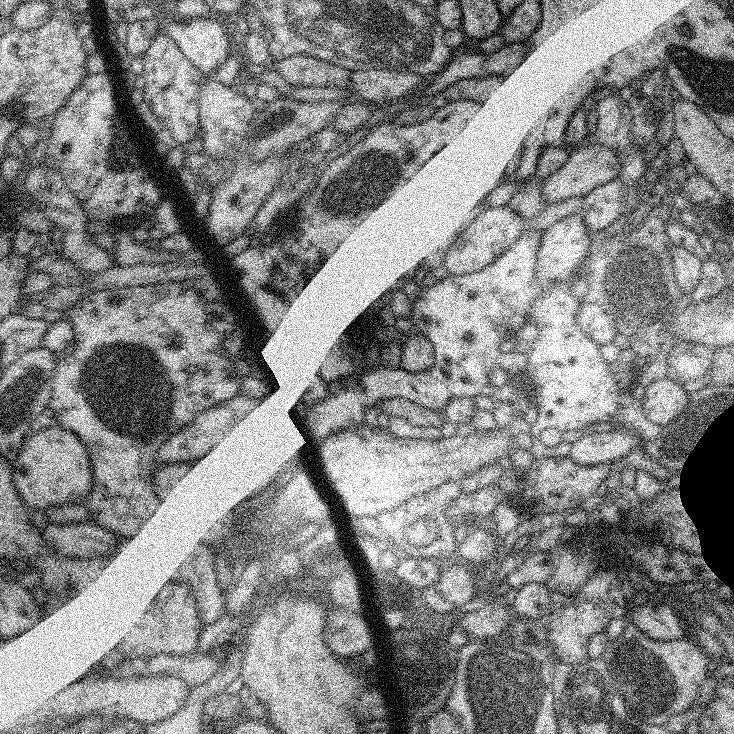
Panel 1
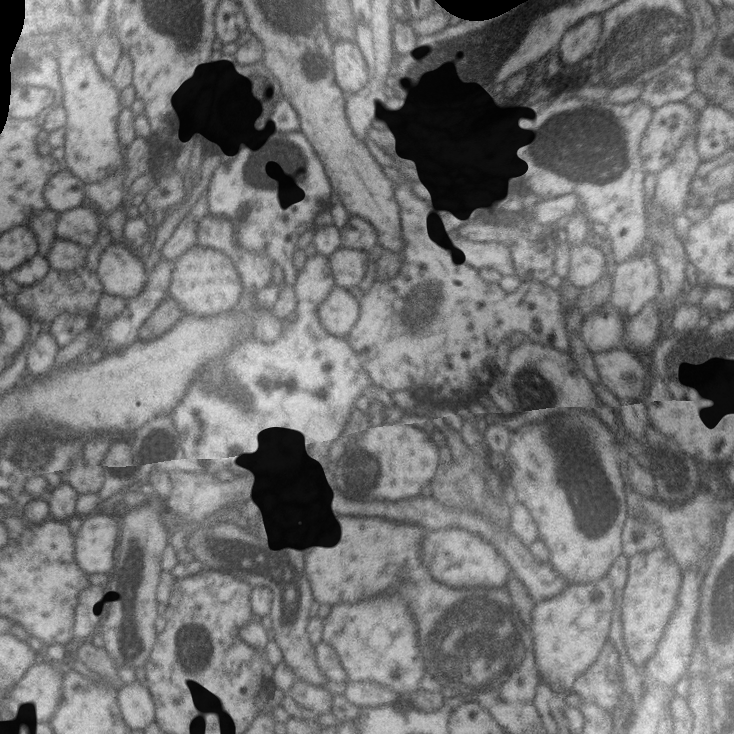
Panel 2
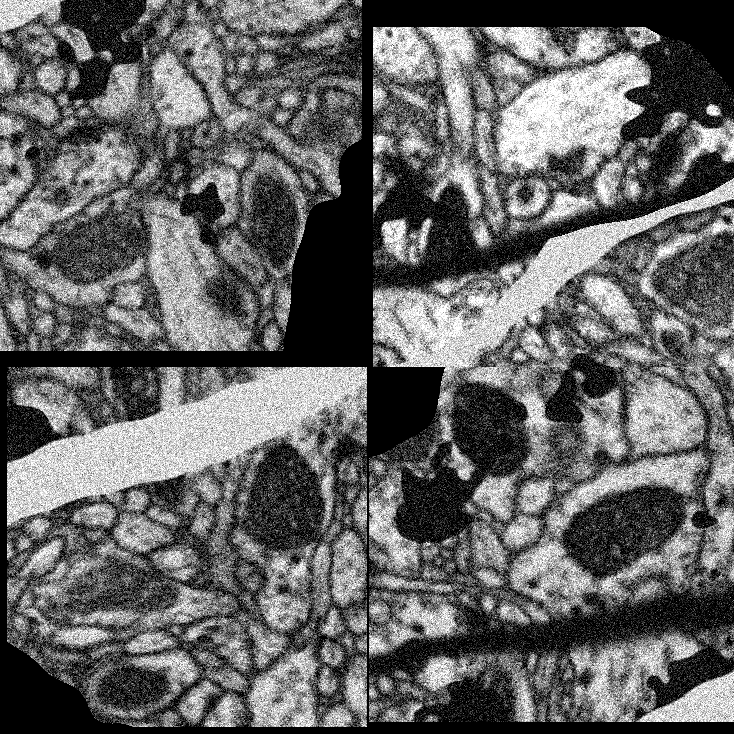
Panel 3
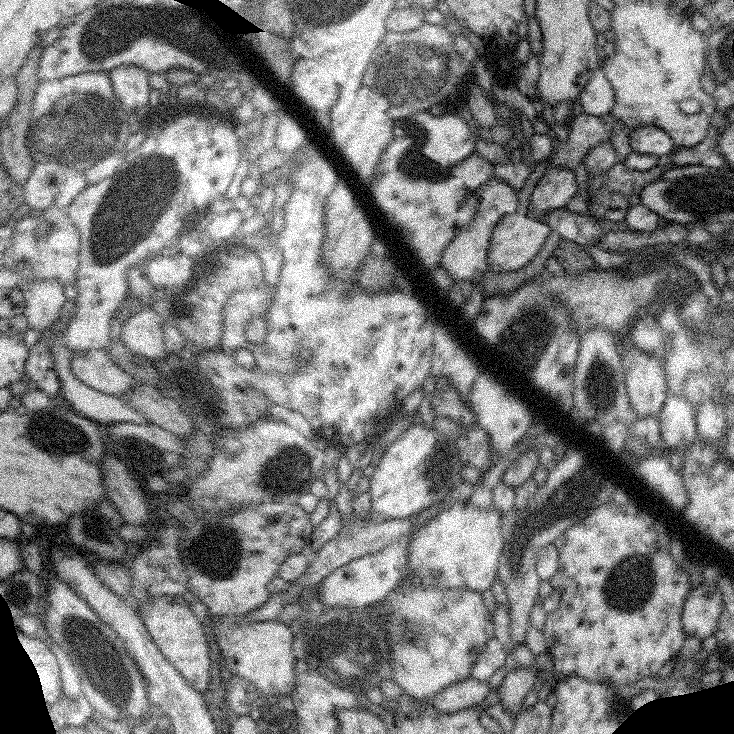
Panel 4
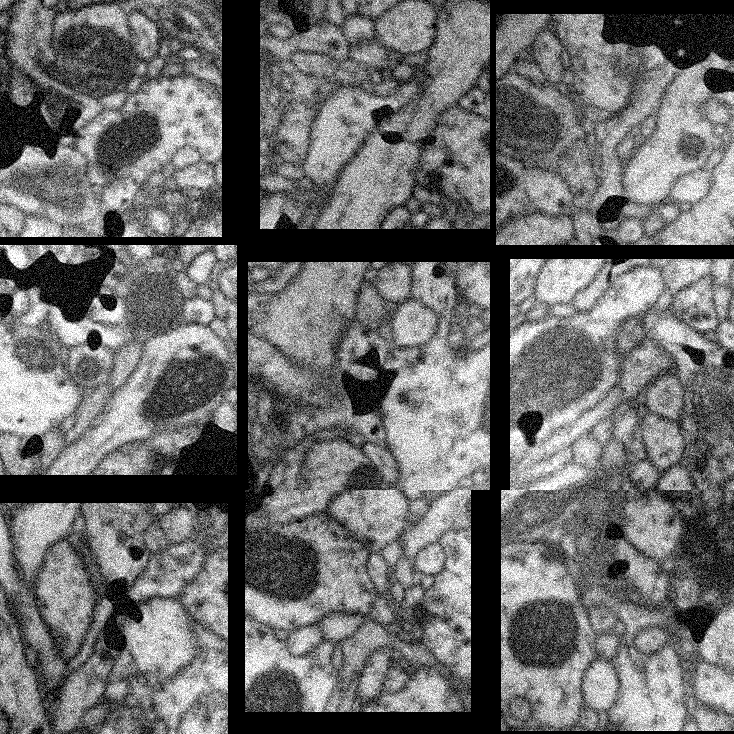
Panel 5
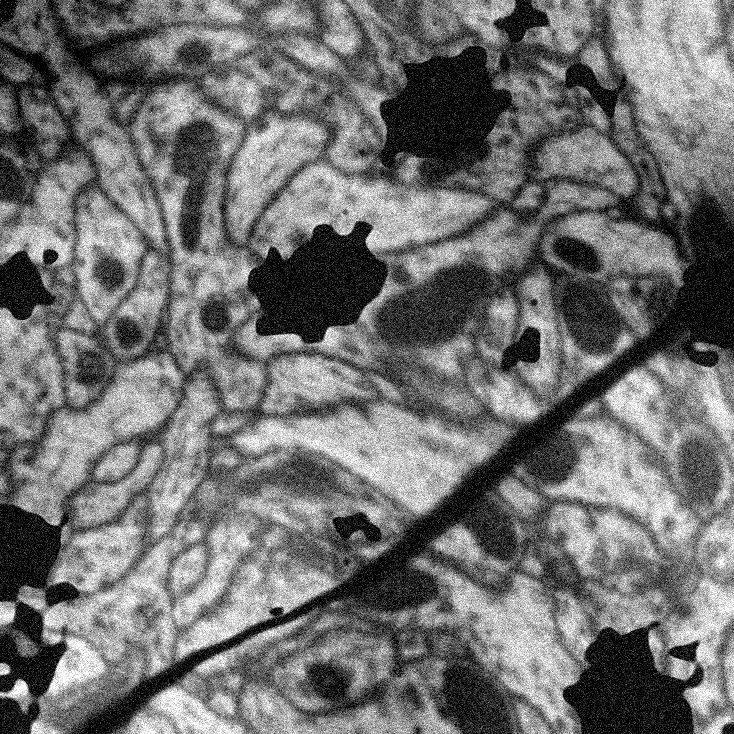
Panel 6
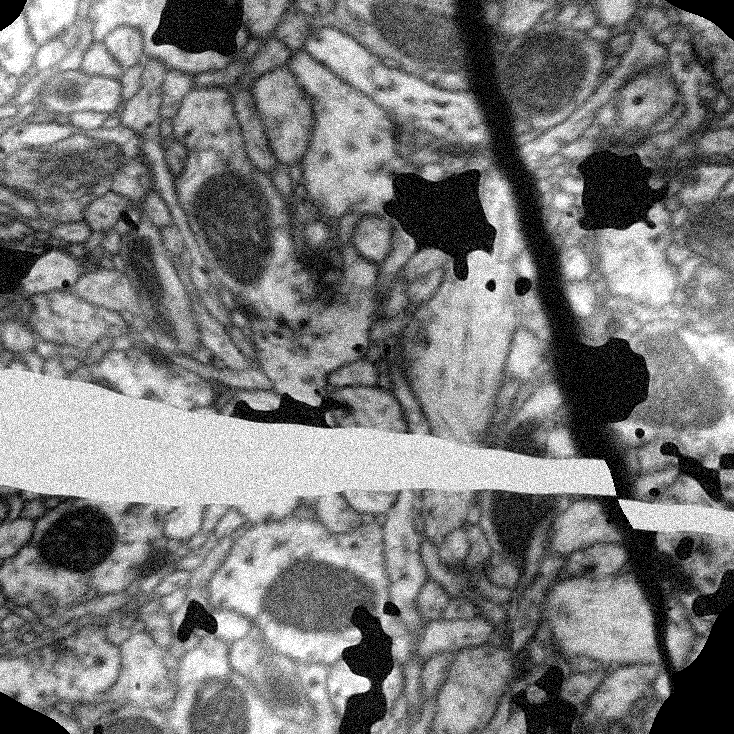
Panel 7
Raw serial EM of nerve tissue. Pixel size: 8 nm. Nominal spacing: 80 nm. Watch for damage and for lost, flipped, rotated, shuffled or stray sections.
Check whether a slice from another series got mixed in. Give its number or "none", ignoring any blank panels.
6

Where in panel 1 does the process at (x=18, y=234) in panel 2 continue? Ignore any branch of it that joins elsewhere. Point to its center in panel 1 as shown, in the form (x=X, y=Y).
(x=522, y=21)

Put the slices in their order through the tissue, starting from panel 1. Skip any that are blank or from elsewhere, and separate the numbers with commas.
1, 7, 3, 5, 4, 2

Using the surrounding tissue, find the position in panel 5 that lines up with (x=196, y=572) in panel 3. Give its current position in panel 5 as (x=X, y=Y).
(x=661, y=372)

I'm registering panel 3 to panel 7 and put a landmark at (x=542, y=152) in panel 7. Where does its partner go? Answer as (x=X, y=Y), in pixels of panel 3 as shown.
(x=241, y=114)

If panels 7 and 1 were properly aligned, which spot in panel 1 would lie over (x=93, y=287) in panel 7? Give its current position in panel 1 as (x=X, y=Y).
(x=208, y=93)

